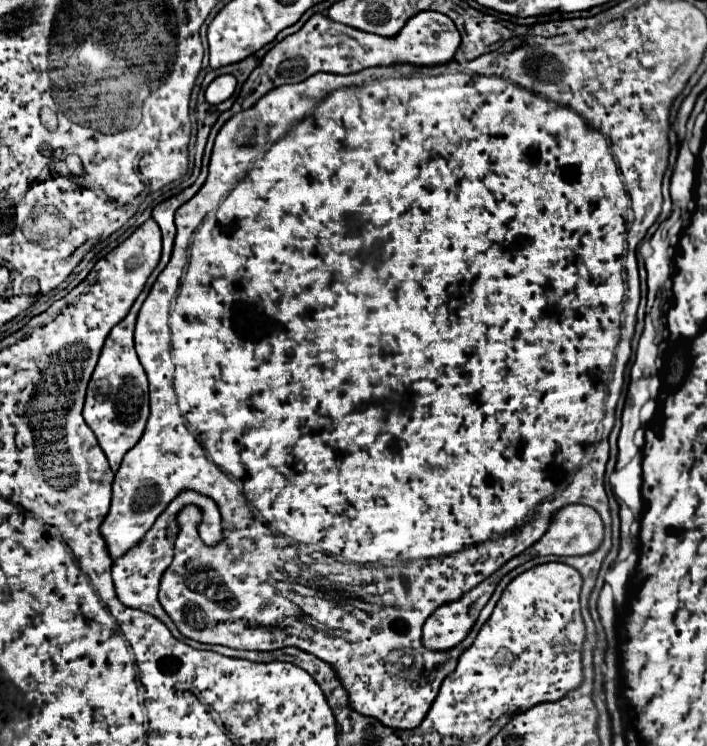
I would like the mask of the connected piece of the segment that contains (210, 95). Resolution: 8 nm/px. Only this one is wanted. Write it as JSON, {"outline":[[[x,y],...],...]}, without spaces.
{"outline":[[[221,75],[221,77],[213,79],[213,81],[209,83],[207,91],[205,91],[205,99],[207,99],[207,103],[211,103],[211,105],[219,105],[219,103],[227,101],[227,99],[233,95],[235,85],[237,85],[237,81],[235,81],[233,75]]]}

